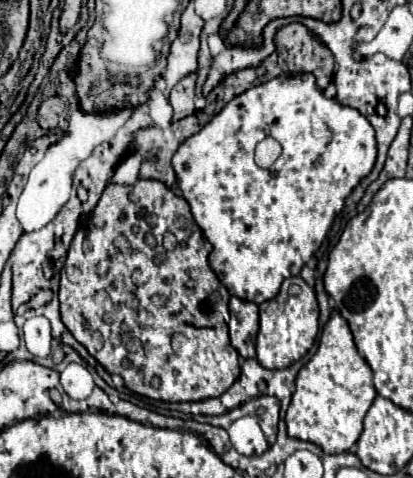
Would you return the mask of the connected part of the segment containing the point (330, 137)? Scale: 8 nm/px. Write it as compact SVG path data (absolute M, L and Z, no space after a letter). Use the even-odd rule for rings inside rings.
M300 73L300 75L274 77L266 83L260 83L256 87L240 93L238 97L234 97L230 103L224 105L224 109L210 123L206 123L196 135L188 137L178 147L178 151L172 157L172 167L176 171L176 179L178 179L178 187L182 191L182 197L192 207L192 215L196 219L196 225L204 231L206 239L212 243L212 253L208 255L208 263L210 263L212 271L218 275L220 283L228 289L230 295L260 305L260 303L274 299L278 295L278 289L280 289L284 279L288 279L292 275L300 275L300 269L306 265L306 261L312 257L312 253L320 247L326 233L330 231L334 217L342 211L344 199L352 193L352 189L360 183L360 179L372 171L374 161L376 161L376 137L374 137L374 127L370 125L370 121L358 109L346 107L346 105L338 103L336 99L326 99L324 93L316 87L316 79L312 73ZM266 135L274 137L282 145L282 155L276 159L276 163L270 169L262 169L254 163L254 147Z

